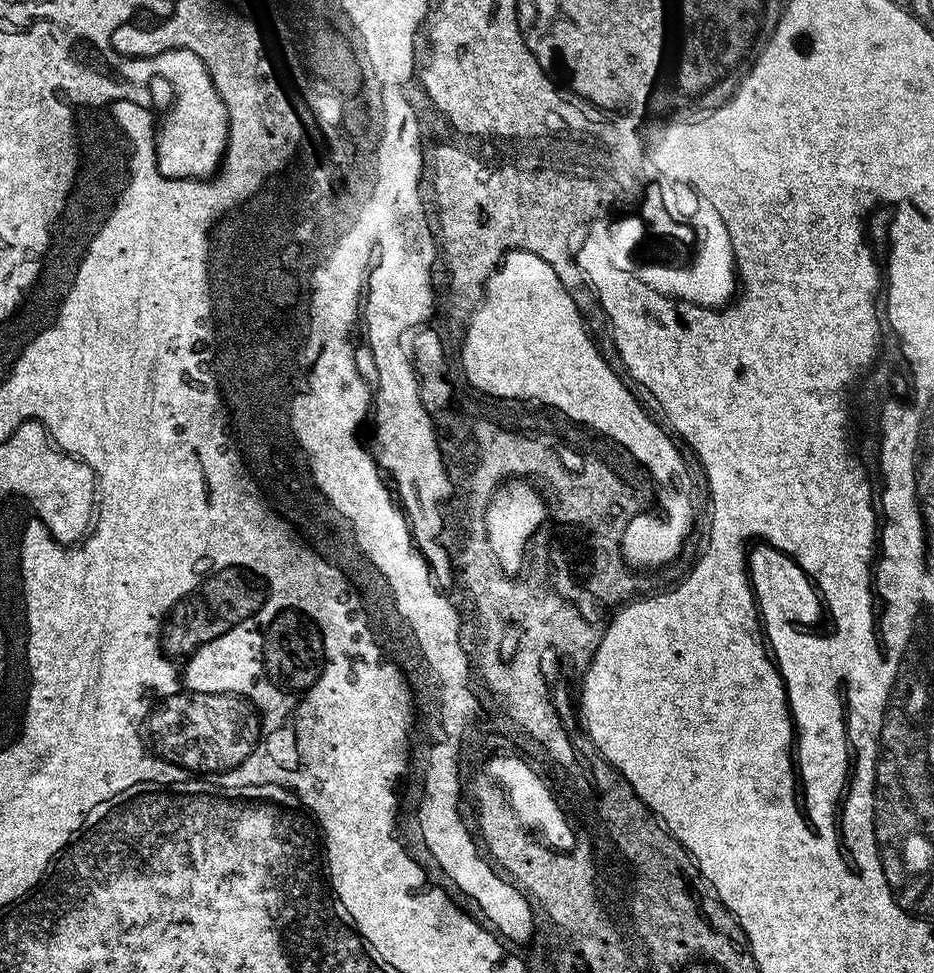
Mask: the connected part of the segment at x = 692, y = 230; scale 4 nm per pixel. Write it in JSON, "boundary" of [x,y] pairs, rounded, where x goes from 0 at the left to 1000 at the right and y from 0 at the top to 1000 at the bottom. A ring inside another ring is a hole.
{"boundary":[[[717,212],[717,261],[722,263],[722,273],[724,275],[685,275],[687,280],[687,290],[692,290],[692,294],[687,299],[697,301],[697,305],[704,310],[715,311],[738,311],[741,314],[758,317],[761,320],[771,321],[781,317],[785,309],[792,305],[799,291],[792,280],[792,269],[787,262],[786,249],[783,247],[784,235],[779,234],[778,226],[775,226],[766,215],[762,214],[741,214],[734,212],[734,226],[728,226],[722,220],[724,212]]]}

